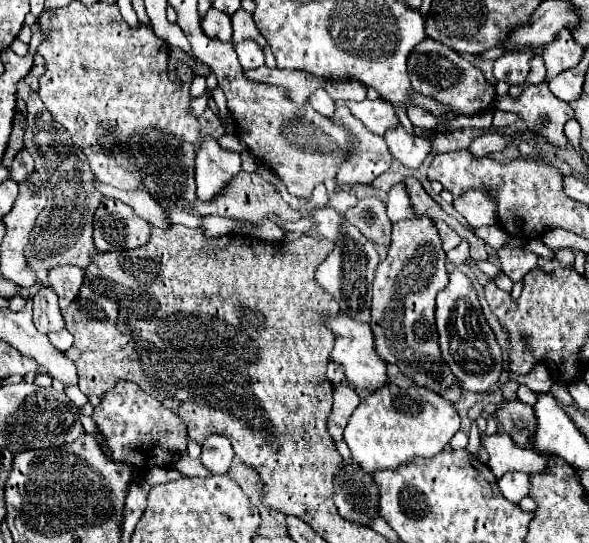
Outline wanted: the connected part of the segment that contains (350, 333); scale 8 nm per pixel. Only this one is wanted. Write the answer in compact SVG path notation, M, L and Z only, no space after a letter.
M344 314L326 320L326 324L332 328L334 332L334 350L330 354L332 360L340 362L346 368L346 378L350 380L350 384L354 388L366 388L366 390L378 390L382 386L386 386L388 382L388 362L384 362L374 346L374 334L370 330L370 326L364 326Z

